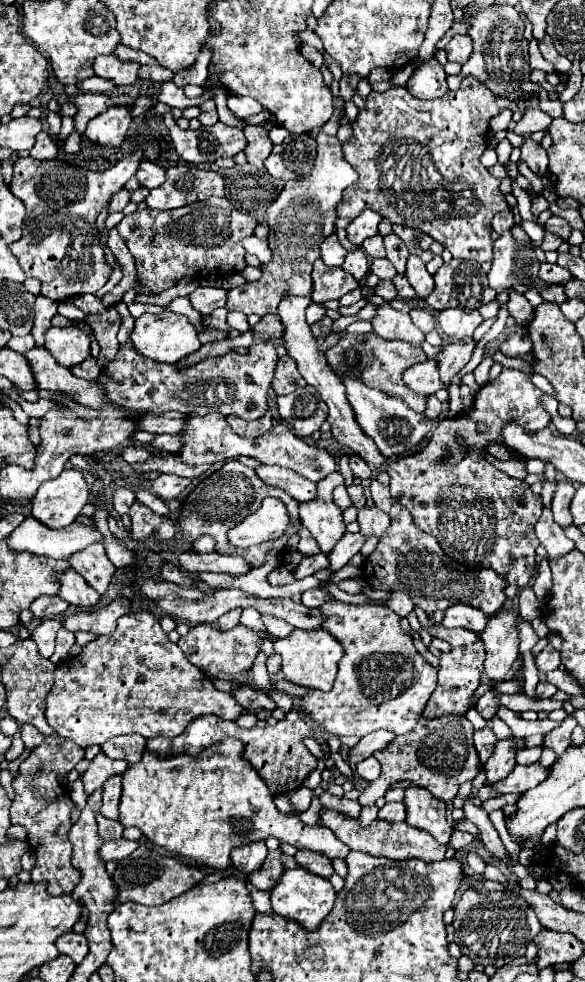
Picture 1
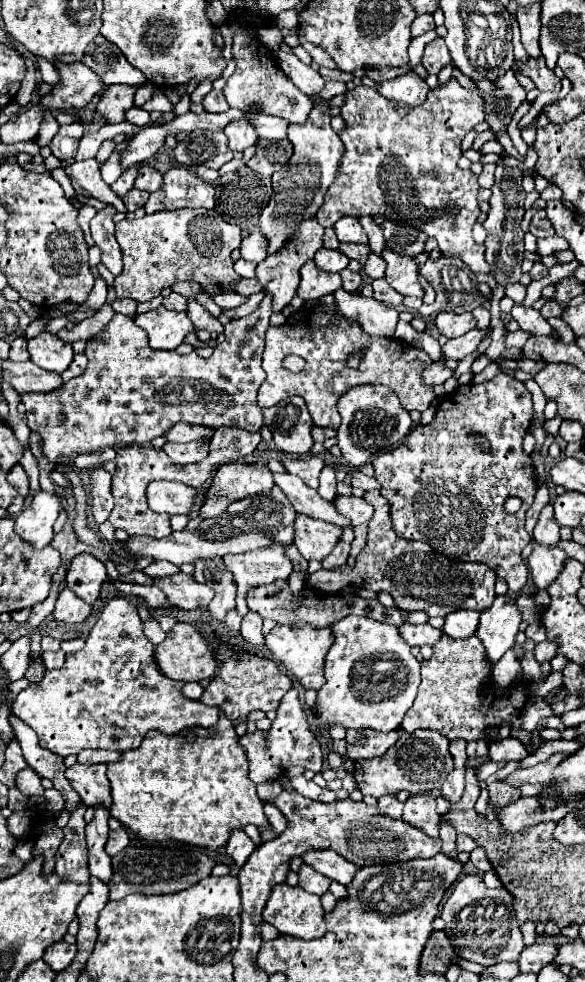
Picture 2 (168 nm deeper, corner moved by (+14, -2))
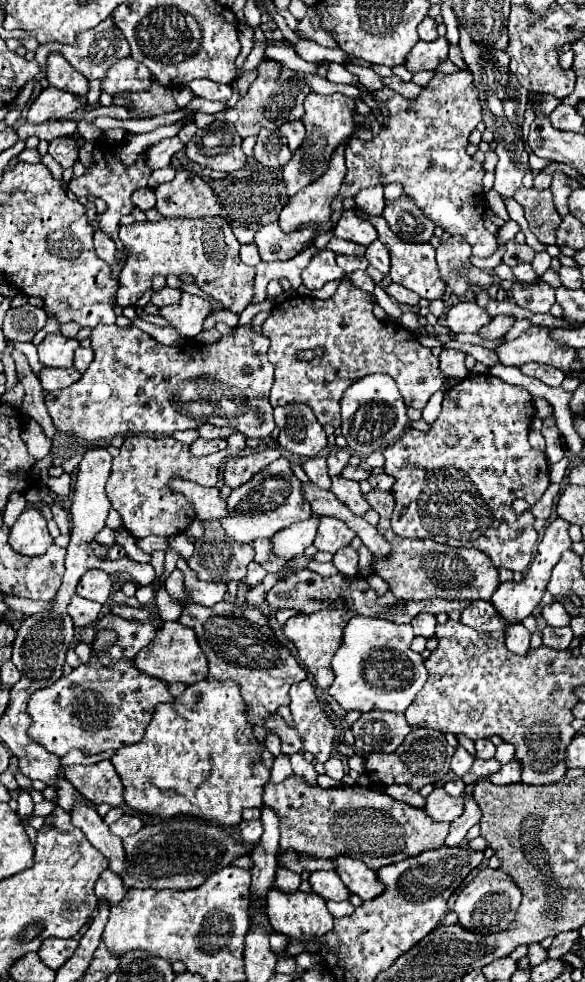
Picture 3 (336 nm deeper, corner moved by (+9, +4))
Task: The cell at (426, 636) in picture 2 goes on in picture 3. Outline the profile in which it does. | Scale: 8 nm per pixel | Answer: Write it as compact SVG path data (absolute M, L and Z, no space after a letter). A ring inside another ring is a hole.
M418 614L410 624L412 624L416 636L424 636L424 638L432 638L434 636L436 618L432 614Z

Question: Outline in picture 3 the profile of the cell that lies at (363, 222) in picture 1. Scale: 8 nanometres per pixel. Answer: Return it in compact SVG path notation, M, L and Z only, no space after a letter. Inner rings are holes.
M354 208L346 210L342 214L342 218L336 222L334 236L342 238L342 240L356 242L356 244L362 244L362 246L368 246L368 244L372 244L378 238L376 228L368 220L360 218Z

